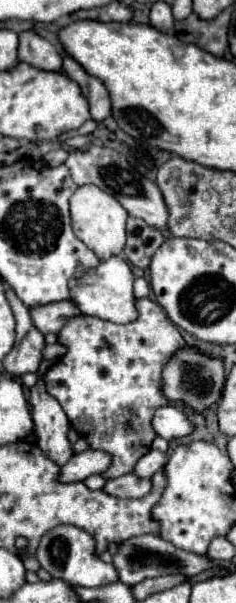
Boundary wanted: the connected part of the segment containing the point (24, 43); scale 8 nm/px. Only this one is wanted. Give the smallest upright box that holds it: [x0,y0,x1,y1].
[18,30,62,70]

